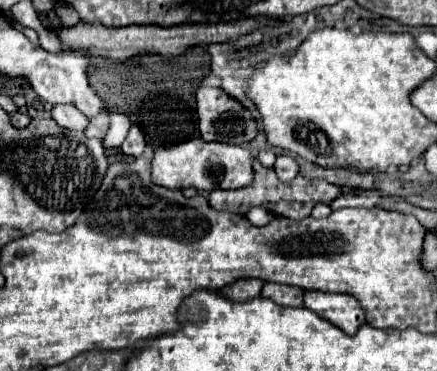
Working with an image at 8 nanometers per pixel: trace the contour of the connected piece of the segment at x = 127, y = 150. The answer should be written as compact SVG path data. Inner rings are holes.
M133 125L121 145L121 151L125 155L133 155L133 157L139 157L143 151L145 151L145 139L143 139L143 133L139 131L137 125Z

